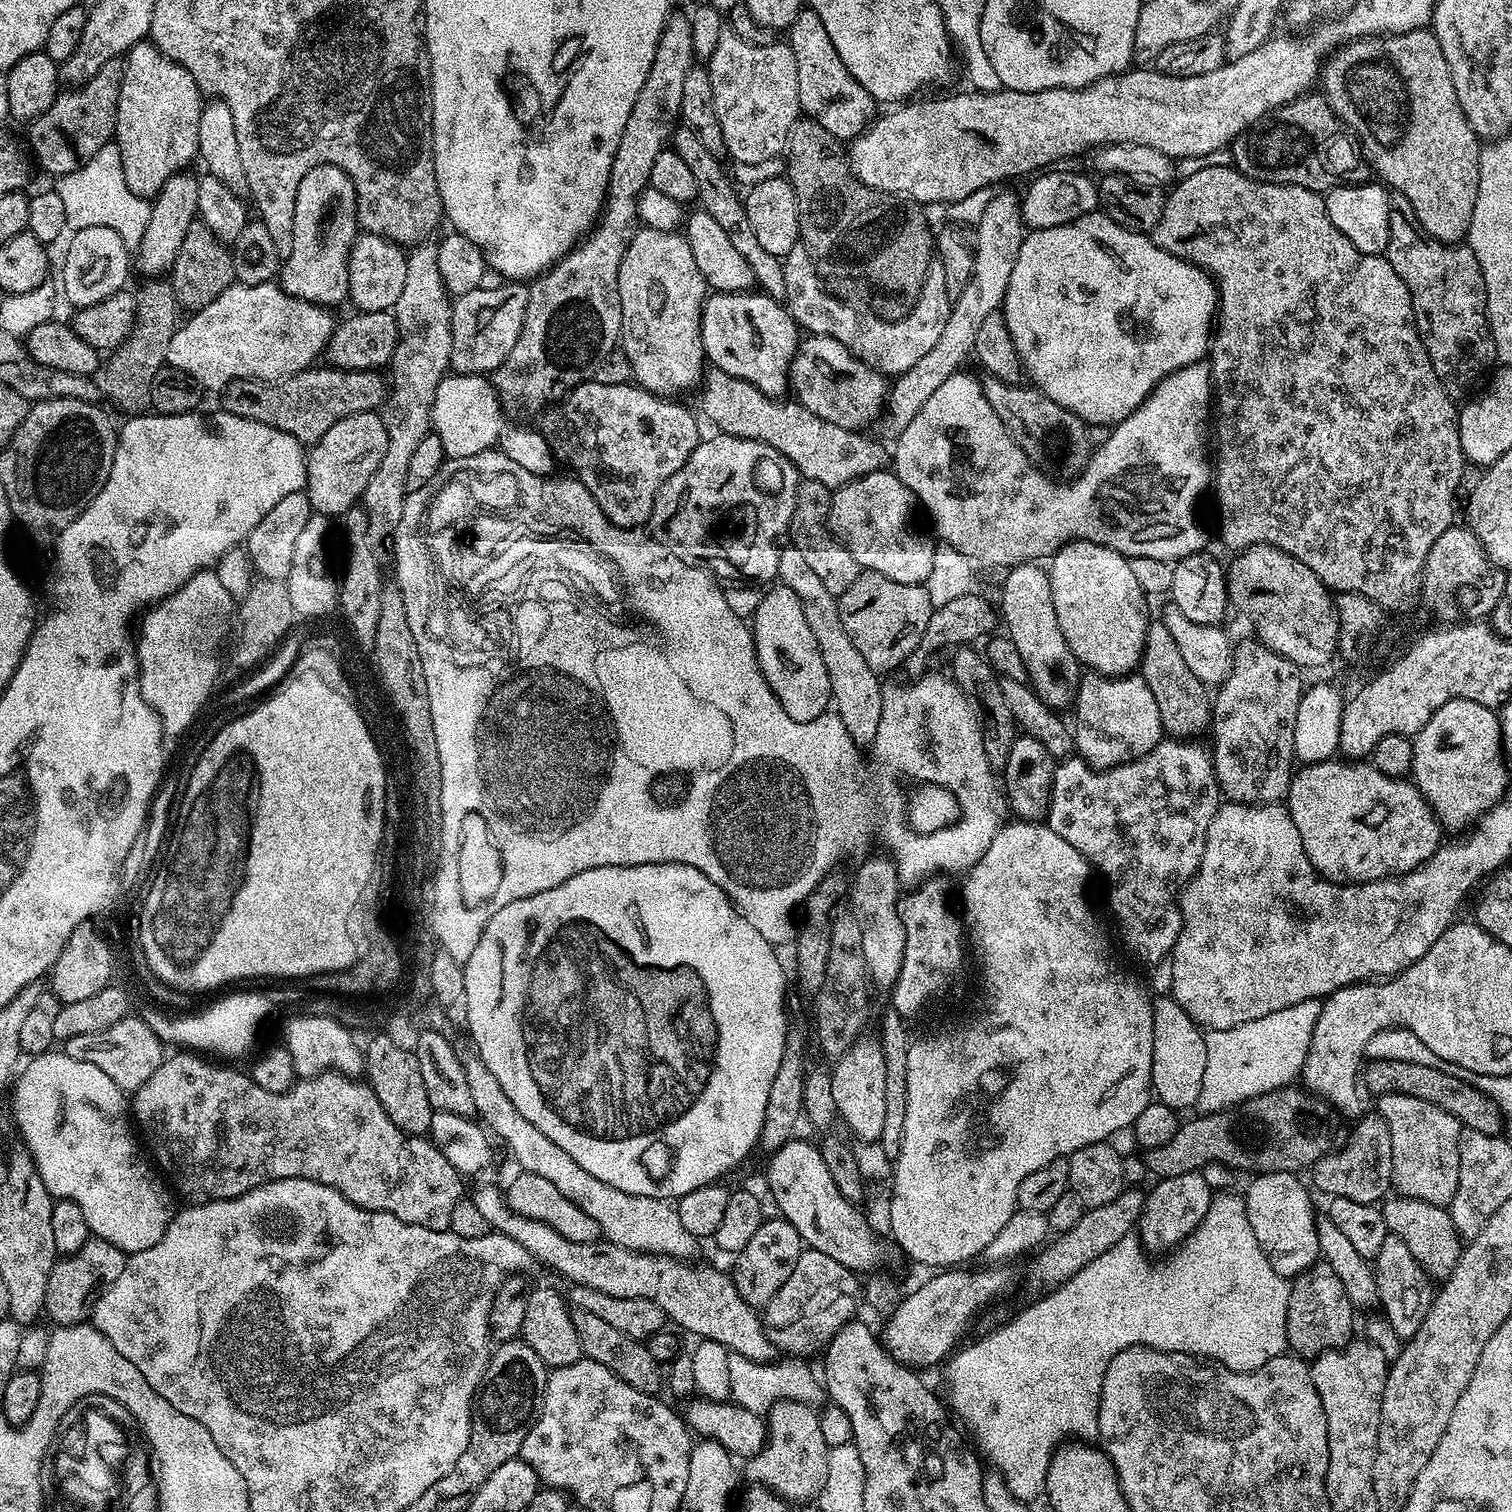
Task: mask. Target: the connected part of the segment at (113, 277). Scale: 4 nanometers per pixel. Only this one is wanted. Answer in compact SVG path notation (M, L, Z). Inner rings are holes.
M106 226L77 228L71 235L72 241L69 242L68 249L64 252L63 299L65 296L72 303L73 309L85 308L86 306L94 306L98 302L110 298L115 292L121 291L127 285L124 283L128 280L128 268L130 272L130 250L124 245L122 238L118 238L118 234L114 234L114 230L110 230Z

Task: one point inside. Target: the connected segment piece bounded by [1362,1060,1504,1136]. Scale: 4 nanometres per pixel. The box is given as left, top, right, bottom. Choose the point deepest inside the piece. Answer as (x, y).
(1465, 1103)

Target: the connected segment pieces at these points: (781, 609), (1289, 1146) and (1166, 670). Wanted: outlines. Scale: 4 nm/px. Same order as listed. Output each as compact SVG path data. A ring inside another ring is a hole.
M783 586L772 587L776 588L761 595L756 615L750 620L752 641L760 669L782 710L786 710L790 718L800 724L819 720L829 707L832 691L818 642L814 642L814 634L802 614L798 594Z
M1303 1087L1275 1088L1220 1112L1196 1114L1193 1120L1185 1119L1170 1142L1147 1149L1142 1159L1147 1171L1161 1180L1200 1172L1212 1163L1241 1168L1247 1174L1300 1174L1303 1168L1304 1171L1311 1169L1337 1147L1335 1118L1333 1105L1309 1094Z
M1163 622L1149 623L1144 653L1138 665L1138 675L1144 679L1146 686L1150 686L1150 694L1154 694L1154 702L1158 702L1158 714L1162 718L1162 726L1165 733L1172 738L1200 738L1200 735L1207 733L1210 728L1210 692L1209 689L1199 680L1190 666L1182 659L1182 654L1171 636L1170 630L1166 630Z

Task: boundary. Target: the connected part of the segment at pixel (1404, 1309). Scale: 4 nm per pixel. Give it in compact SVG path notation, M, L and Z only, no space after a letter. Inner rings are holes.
M1391 1234L1386 1238L1386 1242L1382 1242L1382 1250L1378 1250L1374 1257L1374 1271L1379 1311L1384 1319L1390 1322L1390 1326L1394 1326L1394 1334L1398 1334L1402 1342L1407 1342L1420 1329L1426 1314L1432 1309L1433 1281L1414 1258L1414 1254L1410 1254L1410 1246L1406 1246L1402 1238Z

